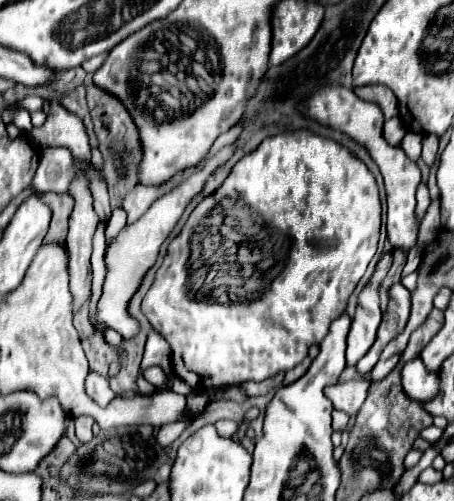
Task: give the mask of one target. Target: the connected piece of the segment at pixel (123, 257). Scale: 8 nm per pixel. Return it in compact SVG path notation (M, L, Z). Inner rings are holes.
M228 145L224 147L222 151L218 151L212 159L208 159L208 163L194 175L190 175L188 179L184 179L180 185L176 185L172 191L168 191L166 195L162 195L160 199L156 199L156 209L150 207L142 217L140 217L140 237L116 237L106 253L104 253L104 261L106 261L106 277L104 277L104 285L102 285L102 297L98 301L98 309L96 309L96 315L92 319L92 325L104 333L106 329L114 329L122 339L134 339L138 335L138 321L134 317L130 317L128 313L128 303L130 299L134 297L134 291L138 291L138 285L142 285L144 281L144 275L150 271L150 267L156 263L158 259L158 253L160 253L160 247L162 243L166 241L166 237L172 233L172 229L176 227L178 219L182 217L186 205L190 203L190 199L194 195L198 195L208 177L220 169L234 153L234 145Z

